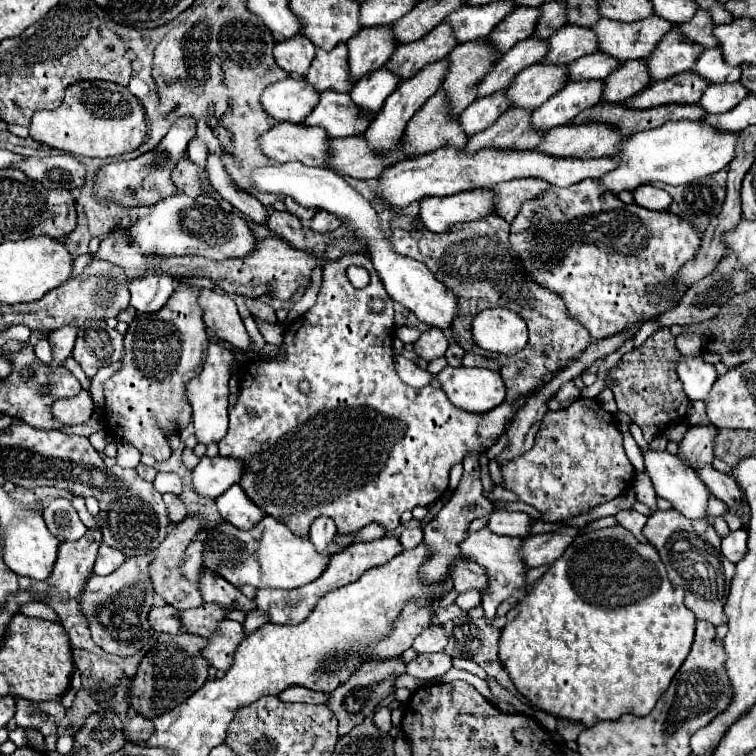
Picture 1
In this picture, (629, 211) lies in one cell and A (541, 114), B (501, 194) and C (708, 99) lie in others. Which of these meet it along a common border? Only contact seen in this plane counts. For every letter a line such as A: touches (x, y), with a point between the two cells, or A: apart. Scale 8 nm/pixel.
A: apart
B: touches (528, 199)
C: apart

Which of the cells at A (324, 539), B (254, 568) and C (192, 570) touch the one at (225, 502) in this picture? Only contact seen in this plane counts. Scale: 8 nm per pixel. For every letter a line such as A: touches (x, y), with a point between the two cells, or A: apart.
A: apart
B: touches (240, 527)
C: apart

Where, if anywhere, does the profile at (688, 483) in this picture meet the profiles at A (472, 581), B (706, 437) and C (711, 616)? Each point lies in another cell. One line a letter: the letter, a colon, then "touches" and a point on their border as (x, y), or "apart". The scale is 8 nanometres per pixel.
A: apart
B: touches (685, 464)
C: touches (687, 517)

